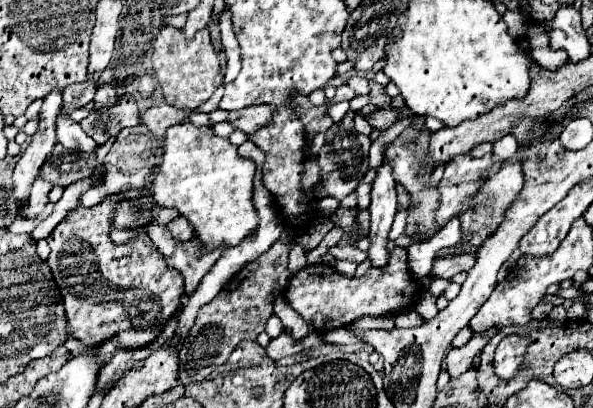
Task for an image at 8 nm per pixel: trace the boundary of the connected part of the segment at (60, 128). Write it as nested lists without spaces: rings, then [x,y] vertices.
[[[59,115],[55,121],[55,129],[57,129],[57,143],[61,143],[67,149],[91,153],[91,151],[97,151],[99,147],[93,139],[89,139],[89,135],[81,129],[81,125],[73,121],[71,117]]]

